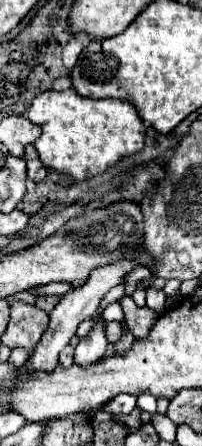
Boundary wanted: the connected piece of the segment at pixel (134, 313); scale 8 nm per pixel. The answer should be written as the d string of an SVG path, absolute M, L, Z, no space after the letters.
M126 295L122 301L120 301L122 309L124 309L124 315L126 315L126 327L132 331L132 333L148 333L150 327L156 323L158 315L147 306L136 307L136 303L132 301L130 295Z

